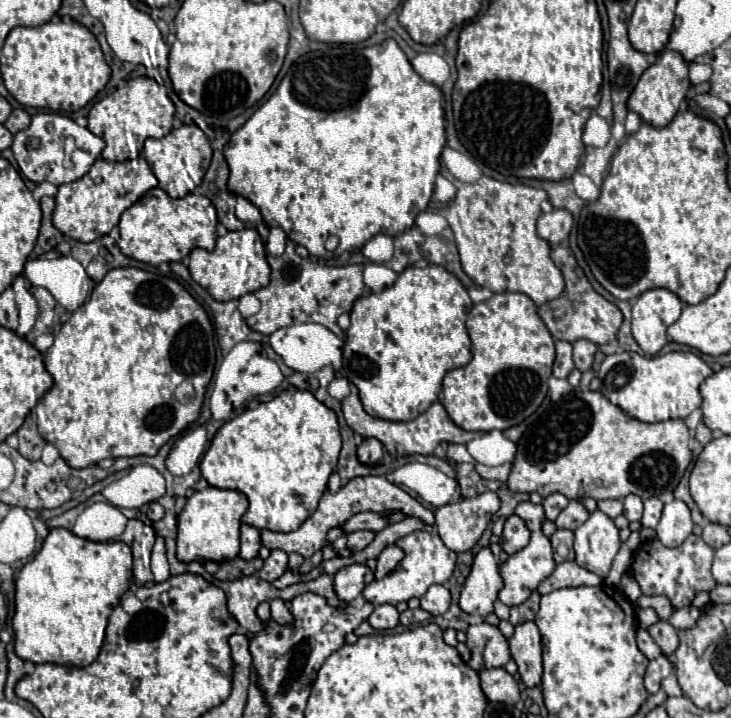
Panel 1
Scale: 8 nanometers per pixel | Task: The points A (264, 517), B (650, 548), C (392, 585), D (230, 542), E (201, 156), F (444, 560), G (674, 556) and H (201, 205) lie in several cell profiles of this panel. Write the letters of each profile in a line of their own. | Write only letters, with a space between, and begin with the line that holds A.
A
B G
C F
D
E
H

